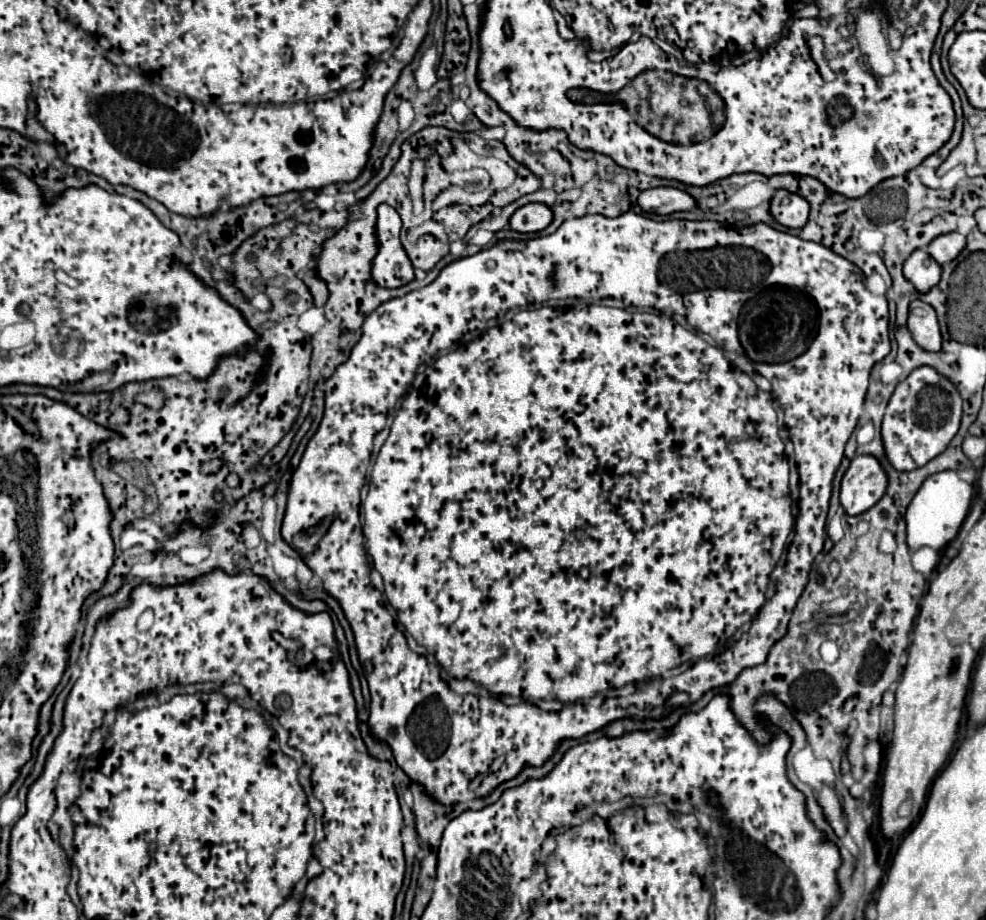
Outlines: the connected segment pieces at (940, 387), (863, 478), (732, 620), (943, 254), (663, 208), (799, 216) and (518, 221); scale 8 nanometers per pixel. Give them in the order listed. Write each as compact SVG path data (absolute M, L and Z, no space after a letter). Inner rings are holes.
M933 367L913 369L897 383L881 425L881 437L887 459L897 471L913 471L923 467L933 457L941 455L961 423L961 395L951 379L937 373Z
M855 455L841 481L841 505L847 515L871 509L885 493L887 473L873 455Z
M627 211L627 213L623 213L623 215L619 215L619 217L615 217L615 219L609 219L609 217L605 217L605 215L585 215L585 217L579 217L579 219L567 219L567 221L565 221L565 223L563 223L563 225L561 225L561 227L559 227L559 229L557 229L557 231L555 231L555 233L553 233L553 235L547 235L547 237L539 237L539 239L529 239L529 241L525 241L525 247L523 247L523 249L519 249L519 251L509 251L509 249L501 249L501 247L497 247L497 245L493 245L493 247L491 247L491 249L483 249L483 251L479 251L479 253L475 253L475 255L471 255L471 257L463 257L463 259L457 259L457 261L453 261L453 263L451 263L451 265L447 265L447 267L445 267L445 269L443 269L443 271L441 271L441 273L439 273L439 277L437 277L437 279L435 279L435 281L433 281L433 283L431 283L431 285L427 285L427 287L423 287L423 289L419 289L419 291L411 291L411 293L407 293L407 295L403 295L403 297L397 297L397 299L389 299L389 301L385 301L385 303L381 303L381 305L379 305L379 307L377 307L377 309L375 309L375 311L373 311L373 313L371 313L371 315L369 315L369 317L367 317L367 319L365 319L365 323L363 323L363 337L361 337L361 339L359 339L359 343L357 343L357 345L355 345L355 347L353 347L353 351L351 351L351 355L349 355L349 359L347 359L347 361L345 361L345 363L343 363L343 365L341 365L341 367L339 367L339 369L337 369L337 373L335 373L335 375L331 375L331 377L329 377L329 379L327 379L327 383L325 383L325 417L323 417L323 421L321 421L321 425L319 425L319 429L317 429L317 433L315 433L315 435L313 435L313 439L311 439L311 441L309 441L309 445L307 445L307 449L305 449L305 453L303 453L303 457L301 457L301 463L299 463L299 467L297 467L297 471L295 471L295 473L293 473L293 477L291 477L291 487L289 487L289 501L287 501L287 511L285 511L285 517L283 517L283 525L281 525L281 535L283 535L283 539L285 539L285 541L287 541L287 543L291 543L291 539L293 539L293 537L295 537L295 535L297 535L297 533L301 533L301 531L309 531L309 533L313 533L313 531L315 531L315 529L319 529L319 525L321 525L321 521L323 521L323 519L333 519L333 523L331 523L331 525L329 525L329 529L327 529L327 533L325 533L325 537L323 537L323 539L321 539L321 541L319 541L319 545L317 545L317 549L315 549L315 553L313 553L313 555L309 555L309 557L307 557L307 567L309 567L309 569L311 569L311 571L313 571L313 573L315 573L315 575L319 575L319 577L321 577L321 579L323 579L323 589L325 589L325 591L327 591L327 595L331 595L331 597L333 597L333 599L337 599L337 601L339 601L339 605L341 605L341 609L343 609L343 613L345 613L345 617L347 617L347 621L349 621L349 625L351 625L351 629L353 629L353 635L355 635L355 647L357 647L357 655L359 655L359 661L361 661L361 665L363 665L363 669L365 669L365 677L367 677L367 685L369 685L369 691L371 691L371 705L369 705L369 731L371 731L371 735L373 735L373 737L375 737L375 739L377 739L377 741L381 741L381 743L387 743L387 745L389 745L389 747L391 747L391 751L393 751L393 757L395 757L395 761L397 761L397 765L399 765L399 767L401 767L401 769L403 769L403 771L405 771L405 775L407 775L407 777L409 777L409 779L411 779L411 781L413 781L413 783L417 783L417 785L421 785L421 787L423 787L423 789L425 789L425 793L427 793L427 797L431 797L431 799L433 799L433 795L435 795L435 801L437 801L437 803L443 803L443 805L455 805L455 803L465 803L465 801L471 801L471 799L475 799L475 795L473 795L473 791L469 791L469 783L471 783L471 781L473 781L473 779L475 779L475 773L477 773L477 775L481 775L481 773L485 773L485 775L483 775L483 777L481 777L481 783L479 783L479 787L477 787L477 789L475 789L475 791L477 791L477 795L479 795L479 799L483 799L483 797L487 797L487 795L489 795L489 793L491 793L491 791L493 791L493 789L495 789L495 787L497 787L497 785L501 785L501 783L505 783L505 779L507 779L507 771L511 771L511 777L517 777L517 775L519 775L519 773L521 773L521 771L523 771L523 769L525 769L525 767L527 767L527 765L531 765L531 767L541 767L541 765L543 765L543 763L545 763L545 761L547 761L547 759L551 759L551 757L553 757L553 755L555 755L555 751L557 751L557 747L559 747L559 745L561 745L561 741L565 741L565 739L581 739L581 737L583 737L583 735L587 735L587 733L593 733L593 731L599 731L599 729L603 729L603 727L605 727L605 725L609 725L609 723L613 723L613 721L617 721L617 719L625 719L625 717L629 717L629 719L633 719L633 717L641 717L641 719L643 719L643 715L637 715L637 713L631 713L631 711L629 711L629 706L630 706L630 705L632 705L632 704L633 704L633 705L635 705L635 706L636 706L636 707L638 707L638 708L640 708L640 709L644 709L644 708L650 708L650 707L655 707L655 706L657 706L657 705L663 705L663 703L665 703L665 701L667 701L667 697L669 697L669 693L673 693L673 691L685 691L685 693L687 693L687 695L689 695L689 697L691 697L691 701L699 701L699 699L701 699L701 697L703 697L703 695L705 695L705 693L707 693L707 691L709 691L709 689L715 689L715 687L725 687L725 685L731 685L731 683L733 683L733 681L735 681L735 679L737 679L737 675L739 675L739 673L741 673L741 671L743 671L743 669L747 669L747 667L755 667L755 665L761 665L761 663L765 663L765 659L767 659L767 653L769 653L769 649L771 649L771 647L773 647L773 645L775 645L775 643L777 643L777 641L779 641L779 639L783 639L783 637L785 637L785 633L787 633L787 623L789 623L789 619L791 619L791 613L793 613L793 607L795 607L795 601L797 601L797 599L799 599L799 597L801 597L801 593L803 593L803 589L805 589L805 585L807 585L807 579L809 579L809 569L811 569L811 565L813 565L813 559L815 559L815 557L817 557L817 555L819 555L819 553L821 553L821 551L823 551L823 541L825 541L825 519L827 519L827 511L829 511L829 499L831 499L831 481L833 481L833 477L835 477L835 471L837 471L837 463L841 463L841 459L843 459L843 449L845 449L845 445L847 445L847 441L849 441L849 437L851 437L851 433L853 433L853 429L855 429L855 425L857 425L857 421L859 421L859 417L861 417L861 413L863 413L863 399L865 399L865 393L867 393L867 383L869 383L869 373L871 373L871 369L873 369L873 365L875 365L875 363L879 363L879 361L881 361L881 359L883 359L883 357L885 357L885 355L887 355L887 353L889 353L889 331L887 331L887 323L889 323L889 309L887 309L887 299L885 299L885 295L871 295L871 291L869 291L869 289L867 289L867 283L865 283L865 279L863 279L863 277L857 277L857 275L855 275L855 273L857 273L857 271L859 271L859 269L857 269L857 267L855 267L855 265L853 265L853 263L851 263L851 261L847 261L847 259L843 259L843 257L841 257L841 255L837 255L837 253L833 253L833 251L831 251L831 249L827 249L827 247L823 247L823 245L819 245L819 243L813 243L813 241L803 241L803 239L799 239L799 237L795 237L795 235L789 235L789 233L781 233L781 231L775 231L775 229L773 229L773 227L769 227L769 225L765 225L765 223L757 223L757 225L749 225L749 227L729 227L729 225L721 225L721 223L717 223L717 221L677 221L677 219L669 219L669 221L653 221L653 219L649 219L649 217L645 217L645 215L637 215L637 213L633 213L633 211ZM489 259L493 259L493 261L495 261L495 263L497 263L497 267L495 267L495 269L487 269L487 261L489 261ZM689 283L717 283L717 287L711 287L711 289L705 289L705 291L697 291L697 293L689 293ZM731 283L741 283L741 285L739 285L739 289L735 289L735 287L733 287L733 285L731 285ZM567 297L575 297L575 299L593 299L593 301L599 301L599 299L607 299L607 297L611 297L611 299L621 299L621 301L623 301L623 303L625 303L625 305L633 305L633 307L637 307L637 309L645 309L645 311L635 311L635 313L629 313L629 311L625 311L625 309L615 309L615 307L605 307L605 305L587 305L587 303L581 303L581 305L571 305L571 307L549 307L549 305L543 305L543 303L547 303L547 301L551 301L551 299L567 299ZM747 299L749 299L749 307L751 307L751 309L749 309L749 311L747 311L747 307L745 307L745 311L743 311L743 315L741 315L741 317L743 317L743 321L739 321L739 311L741 311L741 307L743 307L743 305L745 305L745 301L747 301ZM511 309L519 309L519 311L517 311L517 313L515 313L515 315L513 315L513 317L511 317L511 319L509 319L509 321L503 321L503 323L499 323L499 325L495 325L495 327L487 327L487 321L491 321L491 319L497 319L497 317L505 317L505 313L507 313L507 311L511 311ZM675 313L679 313L679 315L683 315L683 317L685 317L685 319L687 319L687 323L689 323L689 325L691 325L691 327L693 327L693 329L695 329L695 331L703 331L703 333L707 333L707 335L711 335L711 337L713 337L713 339L715 339L715 345L723 345L723 349L725 349L725 351L741 351L741 345L743 345L743 349L745 349L745 353L747 353L747 355L749 355L749 357L751 357L751 359L779 359L779 363L773 363L773 365L769 365L769 363L757 363L757 365L755 365L755 369L757 369L757 371L759 371L759 373L761 373L761 375L763 375L763 377L767 377L767 379L769 379L769 381L771 381L771 385L773 385L773 395L775 395L775 397L777 397L777 399L779 399L779 403L781 403L781 407L783 407L783 411L785 411L785 427L787 427L787 429L789 429L789 435L791 435L791 439L793 439L793 444L792 444L792 442L787 442L787 441L790 441L790 440L789 440L789 439L787 439L787 434L786 434L786 431L785 431L785 429L781 429L781 430L780 430L780 432L779 432L779 423L777 423L777 413L775 413L775 407L773 407L773 397L769 397L769 395L763 395L763 391L759 391L759 389L757 389L757 385L755 385L755 381L753 381L753 379L751 379L751 377L749 377L749 375L745 375L745 373L743 373L743 371L741 371L741 369L739 369L739 367L737 367L737 365L735 365L735 363L731 363L731 361L729 361L729 359L727 359L727 357L725 357L725 355L723 355L723 349L721 349L721 347L715 347L715 345L709 345L709 343L707 343L707 341L703 341L703 339L701 339L701 337L699 337L699 335L695 335L695 333L693 333L693 331L689 331L689 329L685 329L685 327L681 327L681 325L679 325L679 323L677 323L677 321L673 321L673 319L671 319L671 315L675 315ZM477 329L479 329L479 331L481 331L481 333L479 333L479 337L477 337L477 339L471 339L471 341L467 341L467 347L465 347L465 345L459 345L459 347L453 347L453 345L455 345L455 343L457 343L457 341L461 341L461 339L463 339L463 335L465 335L465 333L469 333L469 331L477 331ZM449 347L453 347L453 349L451 349L451 351L449 351L449 353L445 353L445 355L439 355L439 357L437 357L437 353L439 353L439 351L443 351L443 349L449 349ZM769 349L771 349L771 351L773 351L773 349L775 349L775 351L781 351L781 349L783 349L783 355L781 355L781 353L769 353L769 355L767 355L767 353L761 353L761 351L769 351ZM401 397L405 397L405 399L403 399L403 403L401 403L401 407L399 407L399 411L397 411L397 415L395 415L395 421L394 421L394 416L393 416L393 415L389 415L389 413L391 413L391 411L393 411L393 409L395 409L395 405L397 405L397 401L399 401L399 399L401 399ZM359 489L361 489L361 491L360 491L360 499L361 499L361 502L363 502L363 515L365 515L365 525L363 525L363 533L361 533L361 523L359 523ZM798 497L799 497L799 517L797 517L797 527L795 527L795 517L793 517L793 511L791 511L791 499L792 499L792 500L793 500L793 502L794 502L794 503L795 503L795 502L796 502L796 500L797 500L797 499L798 499ZM793 529L795 529L795 541L793 541L793 545L789 545L789 549L787 549L787 565L785 565L785 575L783 575L783 577L781 577L781 581L779 581L779 583L777 583L777 593L775 593L775 597L773 597L773 599L769 599L769 601L767 601L767 599L765 599L765 591L767 591L767 585L769 585L769 579L771 579L771 573L773 573L773 569L775 569L775 565L777 565L777 561L779 561L779 559L781 559L781 555L783 555L783 551L785 551L785 545L787 545L787 537L789 537L789 535L791 535L791 533L793 533ZM367 555L369 555L369 557L371 557L371 563L373 563L373 567L375 567L375 569L377 569L377 571L376 571L376 570L374 570L374 584L372 584L372 585L371 585L371 581L369 581L369 573L371 573L371 565L369 565L369 559L367 559ZM384 587L385 587L385 597L387 597L387 601L389 601L389 605L391 605L391 607L393 607L393 609L395 609L395 611L397 611L397 621L399 621L399 623L401 623L401 625L403 625L403 627L405 627L405 631L407 631L407 633L409 633L409 635L405 635L405 636L406 636L406 639L407 639L407 641L405 641L405 637L403 637L403 633L401 633L401 631L399 631L399 629L397 629L397 627L395 627L395 619L393 619L393 617L391 617L391 615L389 615L389 611L387 611L387 609L385 609L385 607L383 607L383 605L381 605L381 595L379 595L379 591L380 591L380 592L381 592L381 593L384 593ZM747 623L751 623L751 625L749 625L749 629L747 629L747 631L743 631L743 635L741 635L741 639L737 639L737 641L735 641L735 643L733 643L733 645L731 645L731 641L733 641L733 639L735 639L735 633L737 633L737 631L739 631L739 627L745 627L745 625L747 625ZM426 649L427 649L427 653L431 653L431 655L433 655L433 657L435 657L435 659L437 659L437 663L439 663L439 665L441 665L441 667L443 667L443 669L445 669L445 673L447 673L447 675L449 675L449 677L455 677L455 679L469 679L469 681L473 681L473 683L479 683L479 685L483 685L483 687L485 687L485 689L487 689L487 691L489 691L489 693L511 693L511 697L517 697L517 699L521 699L521 701L525 701L525 703L517 703L517 705L505 705L505 703L503 703L503 701L497 701L497 699L493 699L493 697L475 697L475 695L455 695L455 693L451 693L451 691L449 691L449 687L447 687L447 683L445 683L445 681L443 681L443 679L441 679L441 677L439 677L439 667L437 667L437 665L431 665L431 667L429 667L429 661L427 661L427 659L425 659L425 657L419 657L419 655L420 655L420 656L425 656L425 655L426 655ZM685 663L691 663L691 667L689 667L689 669L687 669L687 671L683 671L683 673L681 673L681 675L679 675L679 677L677 677L677 679L673 679L673 677L671 677L671 679L665 679L665 680L664 680L664 679L662 679L662 678L659 678L659 677L663 677L663 673L665 673L665 671L671 671L671 669L677 669L677 667L681 667L681 665L685 665ZM659 687L661 687L661 695L659 695L659 701L654 701L654 692L655 692L655 691L656 691L656 690L659 690ZM589 697L591 697L591 699L592 699L592 700L594 700L594 701L595 701L595 703L587 703L587 701L583 701L583 699L589 699ZM541 699L543 699L543 701L561 701L561 703L563 703L563 709L561 709L561 711L559 711L559 713L545 713L545 711L541 711L541 709L539 709L539 707L537 707L537 705L533 705L533 703L531 703L531 701L541 701ZM495 759L501 759L501 761L499 761L499 763L501 763L501 765L503 765L503 769L507 769L507 771L503 771L503 769L501 769L501 767L499 767L499 769L497 769L497 771L489 771L489 769L491 769L491 763L493 763L493 761L495 761ZM441 789L447 789L447 797L443 797L443 799L441 799L441 793L443 793L443 791L441 791Z
M953 231L953 233L945 233L945 235L935 237L929 243L929 255L939 265L943 265L943 263L953 261L961 253L963 247L965 247L965 237L961 233L957 233L957 231Z
M657 187L647 189L639 195L637 203L647 213L659 213L669 215L675 211L697 211L699 203L695 197L691 197L687 191L675 189L675 187Z
M785 189L777 191L771 199L771 215L777 223L789 227L789 229L801 229L805 227L809 219L809 203L801 199L799 195L793 195Z
M529 203L513 213L509 225L519 233L535 233L543 231L551 221L553 221L553 211L545 203Z

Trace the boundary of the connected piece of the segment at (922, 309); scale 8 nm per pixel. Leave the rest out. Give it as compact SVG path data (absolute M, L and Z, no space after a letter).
M915 299L909 307L911 307L911 313L907 319L907 329L911 331L913 341L925 351L939 351L941 331L939 331L939 323L933 307L923 303L921 299Z

